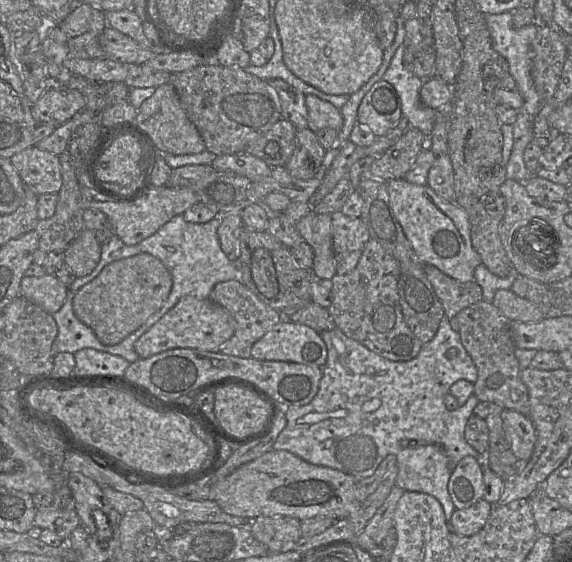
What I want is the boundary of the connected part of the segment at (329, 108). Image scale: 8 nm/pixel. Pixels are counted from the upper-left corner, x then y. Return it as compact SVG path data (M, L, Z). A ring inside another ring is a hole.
M305 95L308 111L308 129L317 131L330 128L337 132L342 128L343 118L339 109L331 103L321 100L314 95Z

